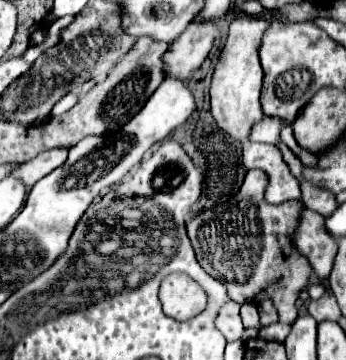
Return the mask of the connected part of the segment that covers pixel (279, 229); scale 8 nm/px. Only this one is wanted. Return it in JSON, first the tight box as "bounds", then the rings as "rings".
{"bounds":[186,169,312,323],"rings":[[[250,169],[236,195],[232,195],[226,203],[218,203],[194,215],[186,223],[186,231],[202,269],[225,283],[229,296],[238,305],[258,305],[264,299],[272,299],[280,313],[280,321],[292,323],[298,317],[296,299],[300,291],[308,287],[312,273],[310,263],[294,245],[294,231],[304,203],[284,201],[282,205],[270,205],[264,199],[266,181],[266,173]]]}

